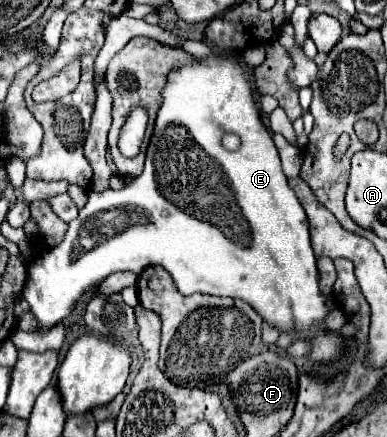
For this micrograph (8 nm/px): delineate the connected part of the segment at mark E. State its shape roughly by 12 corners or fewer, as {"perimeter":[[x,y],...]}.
{"perimeter":[[240,56],[168,76],[144,172],[22,296],[46,334],[120,270],[322,326],[308,220]]}

